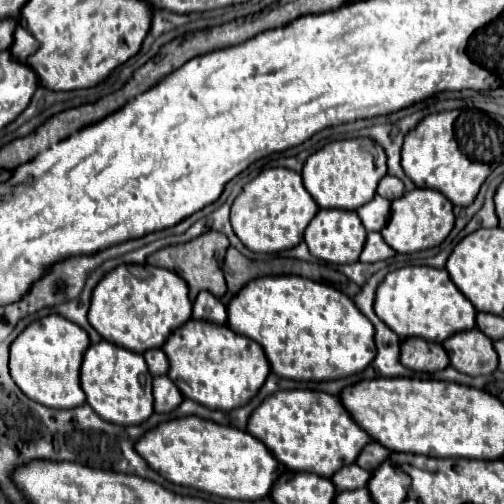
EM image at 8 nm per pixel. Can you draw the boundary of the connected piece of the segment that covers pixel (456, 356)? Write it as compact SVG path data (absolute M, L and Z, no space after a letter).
M470 329L448 337L444 349L450 357L450 365L466 375L490 375L498 367L498 355L492 341L480 333L480 329Z

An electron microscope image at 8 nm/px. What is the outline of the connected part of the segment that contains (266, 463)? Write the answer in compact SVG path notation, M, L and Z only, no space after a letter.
M194 415L164 421L156 429L150 429L136 443L136 451L168 481L226 499L266 499L274 481L286 471L286 467L268 451L268 447L248 431L226 427Z

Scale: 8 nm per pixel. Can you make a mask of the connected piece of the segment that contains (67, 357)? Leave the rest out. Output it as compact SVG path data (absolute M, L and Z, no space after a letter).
M48 315L28 325L10 347L10 375L26 397L52 409L72 409L84 405L84 391L80 387L80 365L90 347L88 333L76 323Z

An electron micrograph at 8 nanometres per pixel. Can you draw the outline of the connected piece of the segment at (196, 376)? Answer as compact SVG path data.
M190 319L170 335L162 349L168 353L170 361L168 377L176 383L180 393L208 409L232 411L244 407L270 375L270 365L260 345L248 337L232 333L226 325Z

